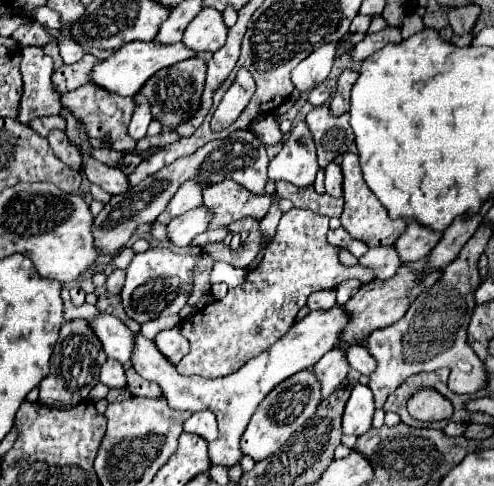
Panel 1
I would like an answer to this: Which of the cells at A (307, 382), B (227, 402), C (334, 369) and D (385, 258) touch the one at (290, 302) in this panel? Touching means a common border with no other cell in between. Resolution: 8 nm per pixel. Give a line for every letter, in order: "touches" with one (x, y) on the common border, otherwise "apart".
A: apart
B: touches (239, 368)
C: apart
D: touches (369, 267)

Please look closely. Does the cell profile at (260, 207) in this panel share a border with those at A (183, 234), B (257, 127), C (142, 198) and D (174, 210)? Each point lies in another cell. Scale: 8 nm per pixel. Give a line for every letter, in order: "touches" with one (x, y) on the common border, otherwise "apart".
A: touches (211, 214)
B: apart
C: touches (239, 183)
D: touches (202, 195)

